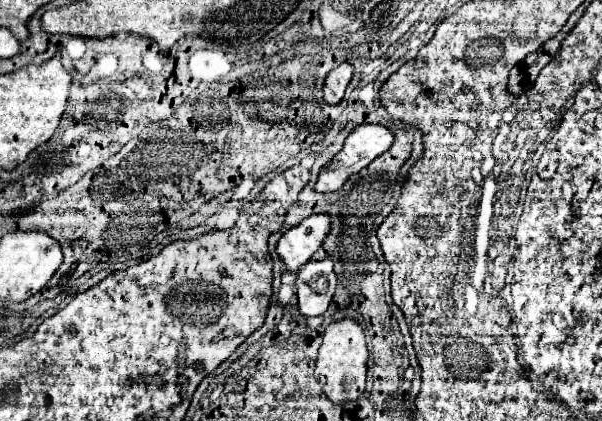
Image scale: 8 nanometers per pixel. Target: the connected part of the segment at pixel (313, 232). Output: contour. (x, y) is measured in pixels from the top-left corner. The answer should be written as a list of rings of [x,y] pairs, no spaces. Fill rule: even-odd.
[[[315,214],[287,230],[277,242],[277,254],[287,272],[299,270],[323,244],[329,232],[329,216]]]

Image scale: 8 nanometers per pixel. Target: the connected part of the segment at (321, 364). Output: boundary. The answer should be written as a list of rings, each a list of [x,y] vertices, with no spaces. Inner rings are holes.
[[[341,318],[331,322],[325,328],[323,344],[319,348],[317,364],[315,364],[315,378],[323,386],[325,396],[331,402],[347,402],[357,400],[365,390],[365,374],[367,374],[367,348],[363,328],[353,318]]]

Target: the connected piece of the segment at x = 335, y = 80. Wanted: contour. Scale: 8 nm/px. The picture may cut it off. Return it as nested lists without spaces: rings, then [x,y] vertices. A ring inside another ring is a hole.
[[[347,62],[333,68],[323,82],[323,100],[329,104],[337,104],[343,98],[343,92],[347,88],[351,76],[353,76],[353,66]]]

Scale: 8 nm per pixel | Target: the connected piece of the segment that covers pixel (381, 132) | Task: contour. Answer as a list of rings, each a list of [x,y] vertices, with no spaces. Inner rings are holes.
[[[359,124],[355,126],[343,142],[339,154],[335,154],[335,164],[319,172],[313,186],[315,192],[335,192],[345,180],[357,174],[361,168],[369,166],[379,154],[389,150],[393,134],[383,124]]]

